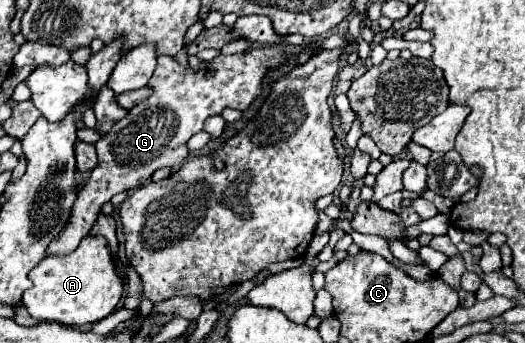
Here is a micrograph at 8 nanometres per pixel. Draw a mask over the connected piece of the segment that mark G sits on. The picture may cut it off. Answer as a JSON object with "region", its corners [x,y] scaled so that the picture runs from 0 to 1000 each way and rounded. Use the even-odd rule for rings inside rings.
{"region":[[[491,131],[457,160],[415,160],[404,178],[385,178],[385,190],[370,201],[339,190],[328,166],[301,166],[297,207],[282,236],[293,259],[290,283],[251,312],[248,329],[183,417],[187,481],[175,493],[164,539],[149,557],[133,644],[126,650],[126,668],[95,703],[88,749],[114,749],[141,732],[156,691],[171,679],[190,603],[221,563],[267,545],[305,487],[343,481],[358,458],[354,411],[385,382],[389,347],[400,335],[419,335],[427,312],[465,324],[491,283],[499,224],[510,195],[537,190],[541,172],[541,149],[526,131]],[[396,195],[411,207],[408,224],[392,224]],[[221,452],[229,452],[229,469]]]}

